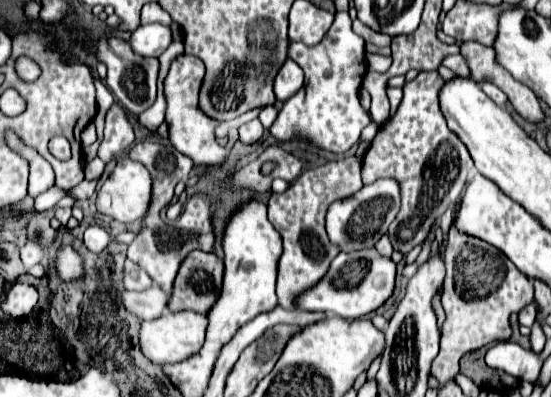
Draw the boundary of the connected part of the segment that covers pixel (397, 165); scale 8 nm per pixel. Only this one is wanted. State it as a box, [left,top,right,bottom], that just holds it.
[362,71,474,255]

